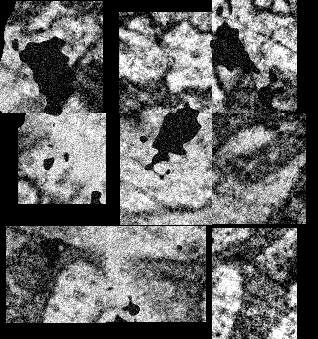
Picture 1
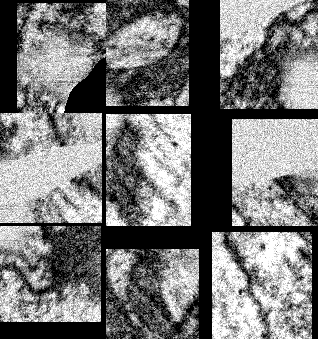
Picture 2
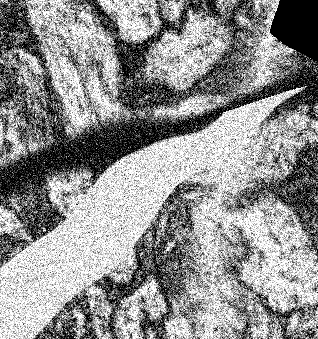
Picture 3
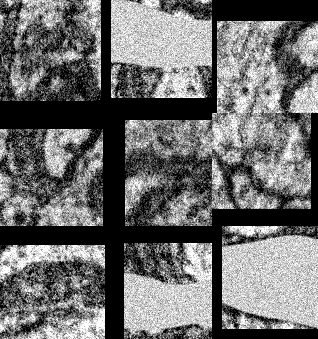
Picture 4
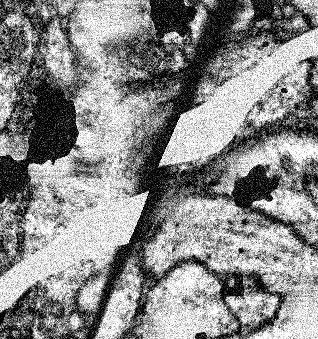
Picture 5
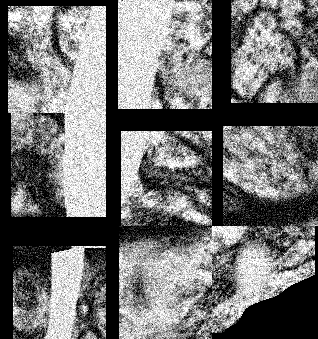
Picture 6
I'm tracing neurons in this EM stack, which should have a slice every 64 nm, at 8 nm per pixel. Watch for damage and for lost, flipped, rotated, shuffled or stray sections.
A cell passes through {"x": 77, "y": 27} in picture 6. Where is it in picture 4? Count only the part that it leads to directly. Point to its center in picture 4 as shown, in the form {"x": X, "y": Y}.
{"x": 243, "y": 128}

